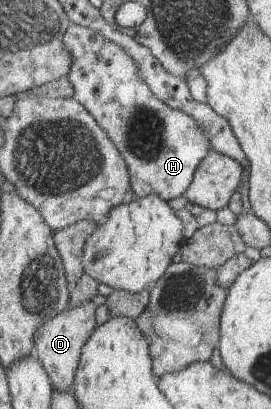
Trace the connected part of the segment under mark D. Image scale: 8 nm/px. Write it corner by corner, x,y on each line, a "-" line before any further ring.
92,301
83,302
76,308
68,306
54,315
54,318
44,321
38,328
35,353
45,364
54,390
65,391
74,388
84,345
96,328
96,306

